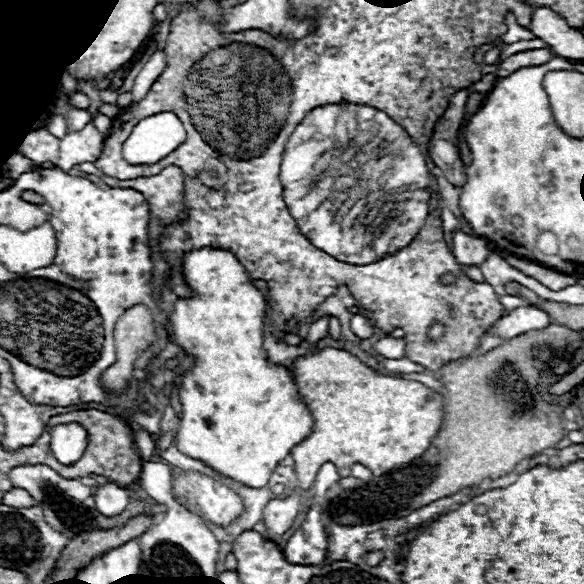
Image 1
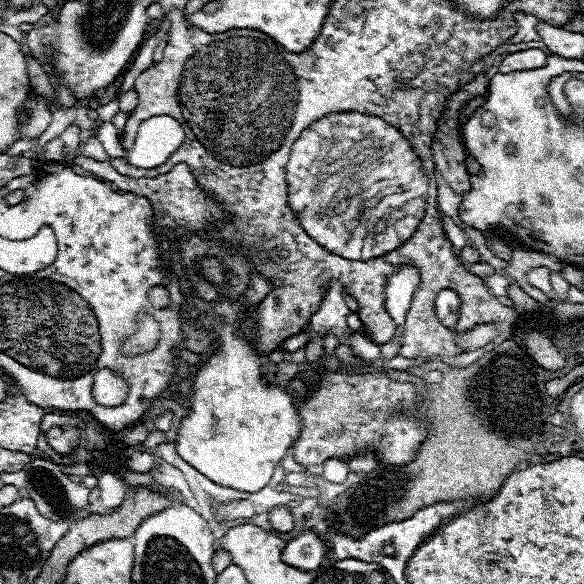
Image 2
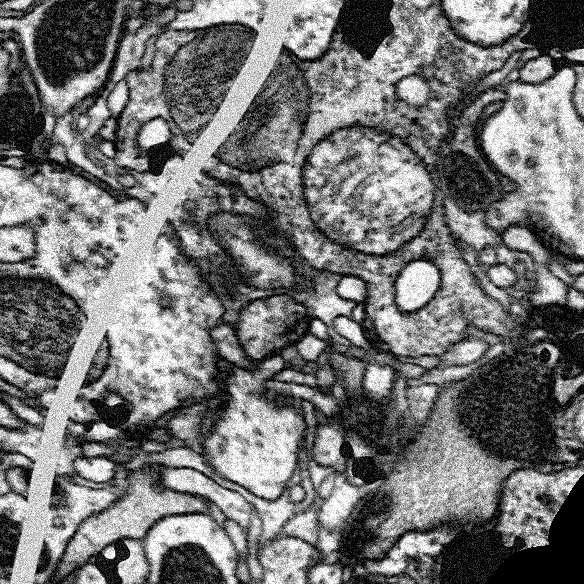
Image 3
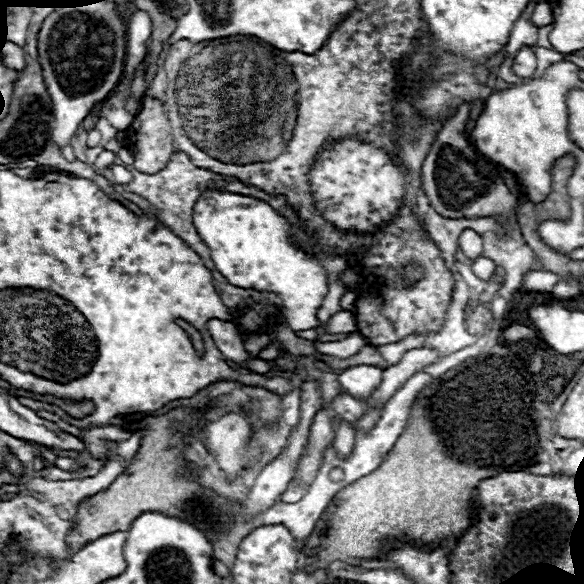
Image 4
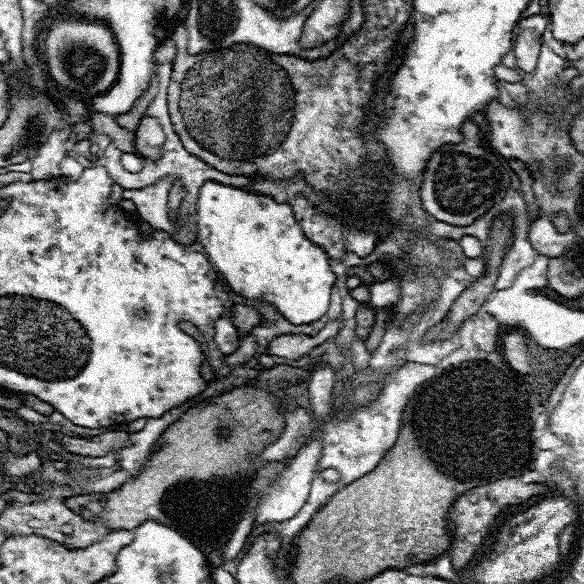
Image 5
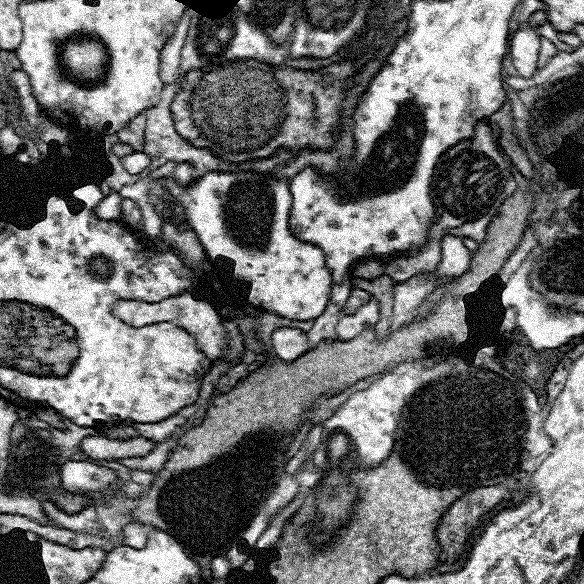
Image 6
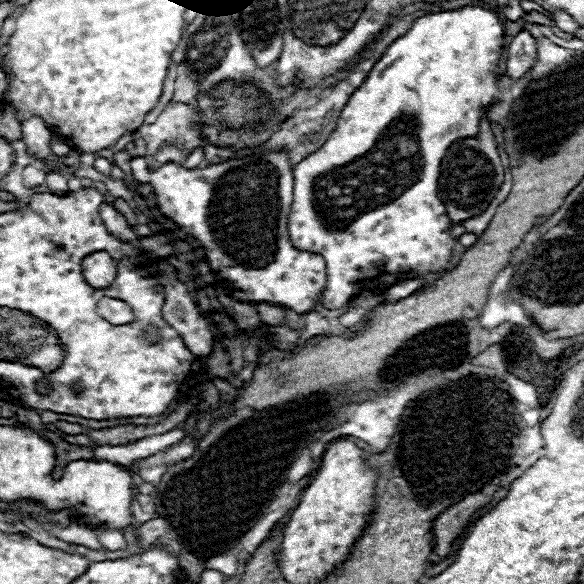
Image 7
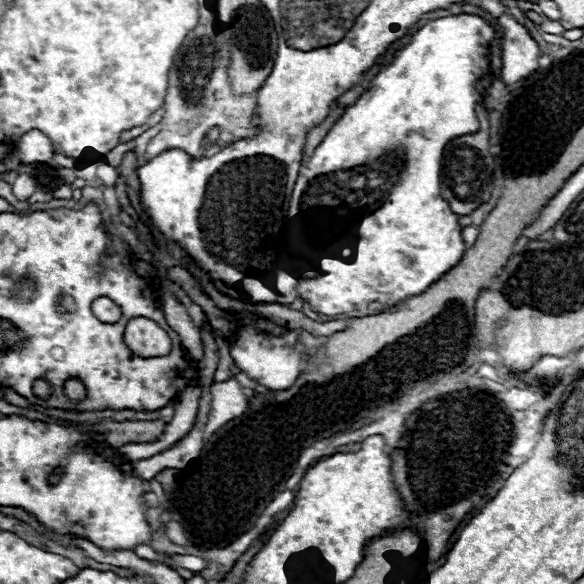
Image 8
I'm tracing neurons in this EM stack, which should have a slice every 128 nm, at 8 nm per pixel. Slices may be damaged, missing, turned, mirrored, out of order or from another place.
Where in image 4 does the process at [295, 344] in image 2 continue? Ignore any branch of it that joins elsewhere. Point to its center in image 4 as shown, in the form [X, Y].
[347, 349]

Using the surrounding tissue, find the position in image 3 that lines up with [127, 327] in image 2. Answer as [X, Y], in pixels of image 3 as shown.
[136, 331]

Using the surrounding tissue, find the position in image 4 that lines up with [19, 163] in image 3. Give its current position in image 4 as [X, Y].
[32, 169]

